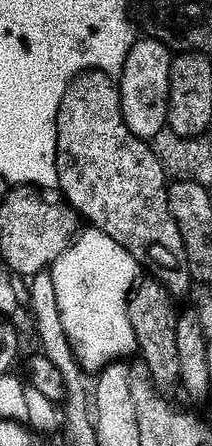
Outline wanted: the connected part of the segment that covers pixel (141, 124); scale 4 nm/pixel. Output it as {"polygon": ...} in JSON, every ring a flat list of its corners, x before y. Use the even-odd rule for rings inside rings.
{"polygon":[[153,39,135,40,132,51,128,55,128,59,124,63,120,74,120,92,122,95,122,114,124,115,124,123,128,125,128,131,132,131,132,135,136,135,142,141,153,142,153,137,158,137,167,128,170,119,170,76,172,75,172,63,175,54,164,43]]}

